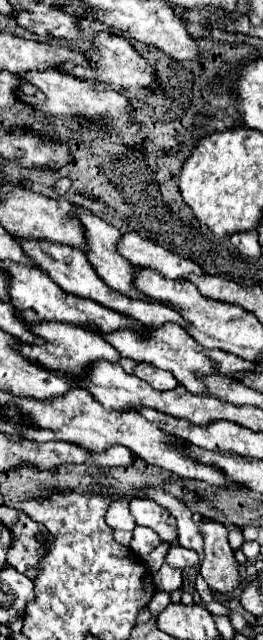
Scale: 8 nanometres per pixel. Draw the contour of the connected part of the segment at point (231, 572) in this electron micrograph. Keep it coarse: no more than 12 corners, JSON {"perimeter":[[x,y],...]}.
{"perimeter":[[200,524],[206,558],[200,566],[210,588],[232,594],[240,564],[224,524]]}

